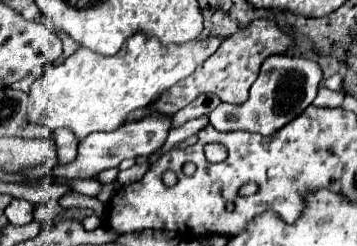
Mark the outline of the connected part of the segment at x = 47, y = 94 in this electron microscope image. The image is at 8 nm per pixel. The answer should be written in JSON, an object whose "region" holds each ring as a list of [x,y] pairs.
{"region":[[[142,33],[130,37],[122,49],[112,57],[102,57],[86,47],[80,47],[74,55],[70,55],[60,65],[48,65],[46,71],[32,83],[30,101],[28,101],[28,121],[46,125],[50,131],[54,129],[70,129],[78,141],[86,139],[94,131],[114,131],[126,123],[126,117],[136,111],[150,107],[166,89],[176,85],[180,79],[188,77],[200,63],[204,63],[220,45],[220,39],[208,41],[192,41],[188,45],[160,45],[156,39],[146,39]]]}

